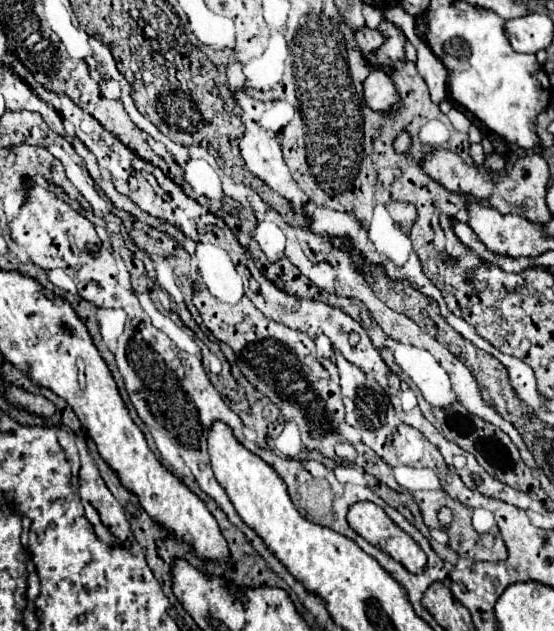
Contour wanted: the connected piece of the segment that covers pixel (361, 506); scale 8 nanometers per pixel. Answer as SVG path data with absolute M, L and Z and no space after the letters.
M356 502L348 510L348 524L372 546L388 552L396 562L408 568L408 572L424 570L424 550L374 502Z

